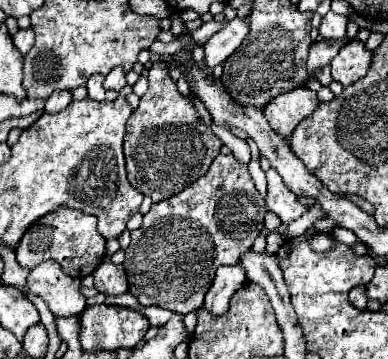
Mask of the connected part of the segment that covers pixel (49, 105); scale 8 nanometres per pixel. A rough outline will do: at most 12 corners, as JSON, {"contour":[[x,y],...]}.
{"contour":[[56,91],[46,100],[44,110],[60,112],[72,102],[71,91]]}

